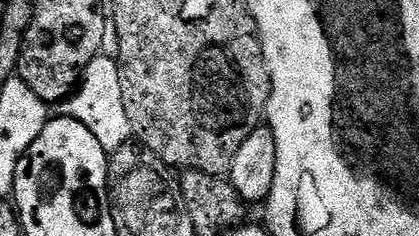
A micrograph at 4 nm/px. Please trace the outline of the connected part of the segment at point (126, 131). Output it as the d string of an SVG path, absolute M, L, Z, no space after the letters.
M100 54L93 58L85 69L80 88L75 95L64 102L56 103L51 110L52 117L68 117L83 123L99 144L103 145L106 153L112 154L119 147L132 139L132 126L127 119L126 108L122 98L122 80L118 61Z

